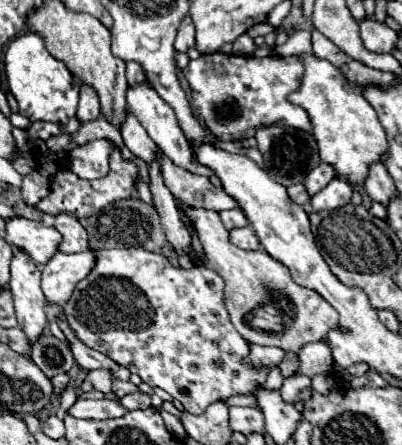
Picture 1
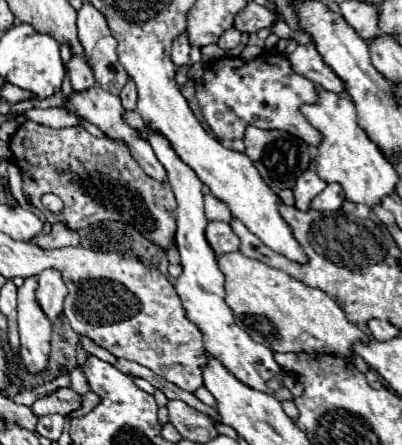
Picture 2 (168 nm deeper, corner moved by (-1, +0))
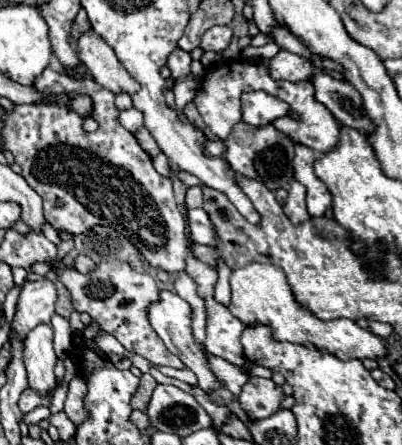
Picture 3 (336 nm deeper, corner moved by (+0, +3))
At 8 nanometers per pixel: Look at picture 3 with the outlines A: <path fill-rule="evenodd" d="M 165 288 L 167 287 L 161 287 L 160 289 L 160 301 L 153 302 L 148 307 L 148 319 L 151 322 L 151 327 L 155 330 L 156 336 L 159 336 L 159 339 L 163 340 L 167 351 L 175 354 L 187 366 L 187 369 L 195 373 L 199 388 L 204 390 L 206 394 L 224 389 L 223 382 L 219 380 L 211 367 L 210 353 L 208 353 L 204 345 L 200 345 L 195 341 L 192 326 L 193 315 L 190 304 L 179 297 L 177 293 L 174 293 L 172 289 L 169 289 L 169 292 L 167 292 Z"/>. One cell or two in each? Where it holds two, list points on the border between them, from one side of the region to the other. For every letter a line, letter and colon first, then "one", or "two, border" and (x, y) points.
A: one

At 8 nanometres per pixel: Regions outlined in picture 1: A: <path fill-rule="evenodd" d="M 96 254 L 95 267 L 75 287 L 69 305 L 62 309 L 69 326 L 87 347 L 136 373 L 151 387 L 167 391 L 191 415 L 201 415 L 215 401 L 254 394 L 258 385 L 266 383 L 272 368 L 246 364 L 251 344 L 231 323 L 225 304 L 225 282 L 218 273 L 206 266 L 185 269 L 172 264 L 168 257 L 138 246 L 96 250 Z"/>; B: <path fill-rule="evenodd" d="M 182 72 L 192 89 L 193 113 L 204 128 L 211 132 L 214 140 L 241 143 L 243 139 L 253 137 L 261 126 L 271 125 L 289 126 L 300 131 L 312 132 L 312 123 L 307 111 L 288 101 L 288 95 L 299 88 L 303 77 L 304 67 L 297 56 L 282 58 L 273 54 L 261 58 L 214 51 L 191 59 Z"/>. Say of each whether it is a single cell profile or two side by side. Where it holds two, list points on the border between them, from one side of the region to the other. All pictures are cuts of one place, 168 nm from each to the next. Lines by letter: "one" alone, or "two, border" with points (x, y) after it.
A: one
B: one

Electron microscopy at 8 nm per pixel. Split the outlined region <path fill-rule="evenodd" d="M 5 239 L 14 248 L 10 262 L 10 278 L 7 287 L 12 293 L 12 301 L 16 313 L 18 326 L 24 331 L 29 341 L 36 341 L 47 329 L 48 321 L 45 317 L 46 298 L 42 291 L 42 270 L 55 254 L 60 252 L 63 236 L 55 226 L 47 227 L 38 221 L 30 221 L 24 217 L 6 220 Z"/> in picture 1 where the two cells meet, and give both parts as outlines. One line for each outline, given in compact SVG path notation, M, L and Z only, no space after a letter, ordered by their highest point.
M24 217L6 220L5 239L12 248L25 251L37 266L45 266L60 252L63 236L55 226L47 227Z
M14 248L12 253L7 287L12 293L18 326L29 341L36 341L48 326L45 317L46 298L42 291L42 270L19 248Z

